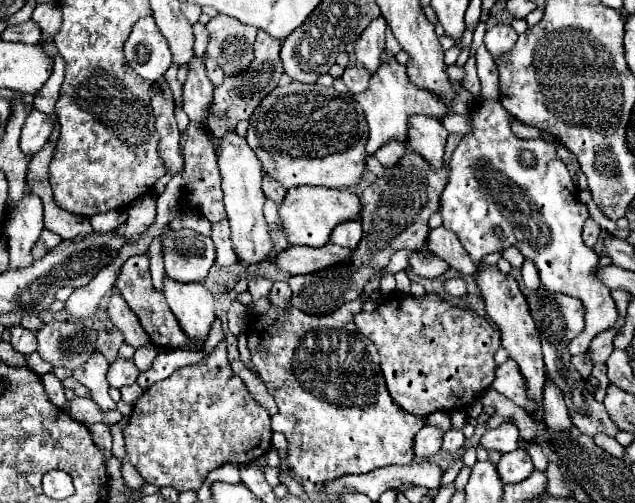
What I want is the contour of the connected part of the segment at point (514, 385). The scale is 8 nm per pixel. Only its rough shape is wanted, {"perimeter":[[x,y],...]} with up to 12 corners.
{"perimeter":[[516,362],[496,368],[492,388],[530,412],[540,406],[526,396]]}

